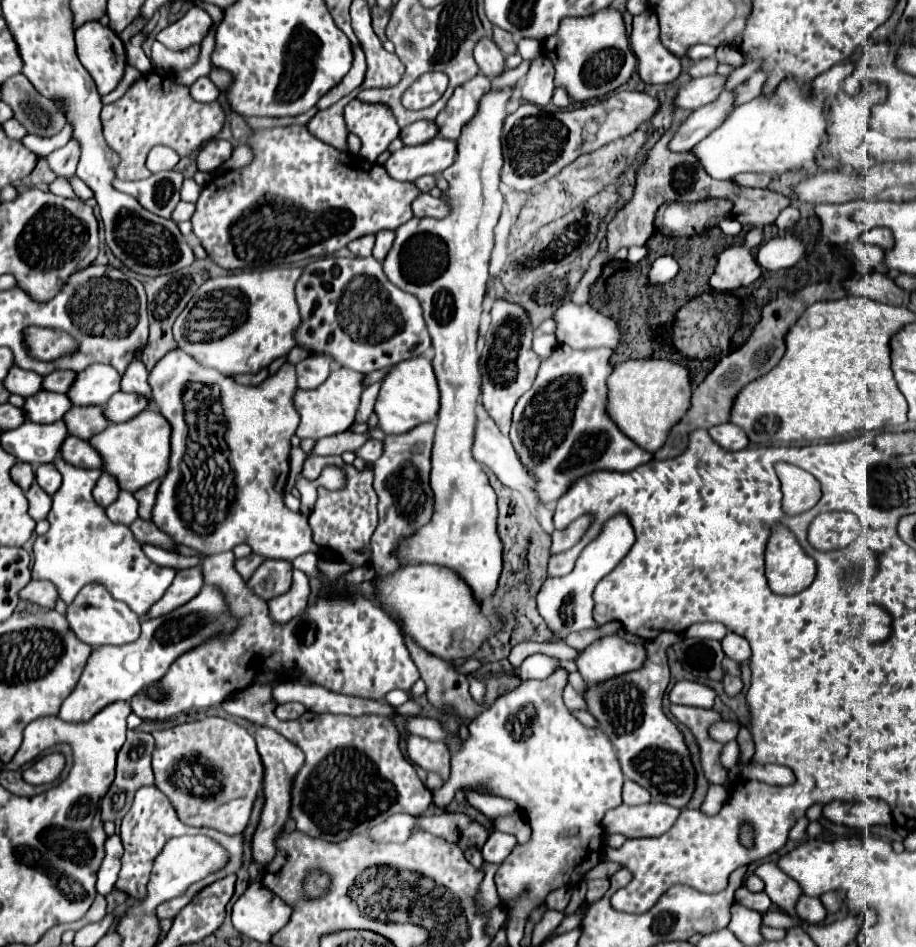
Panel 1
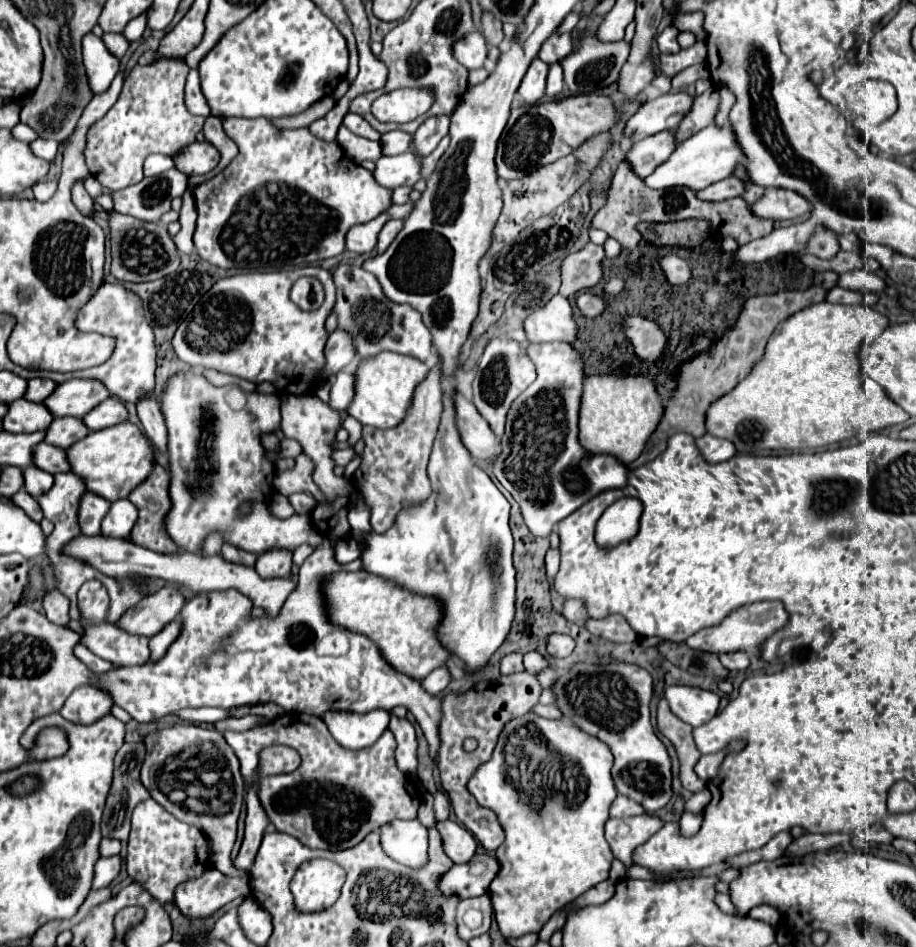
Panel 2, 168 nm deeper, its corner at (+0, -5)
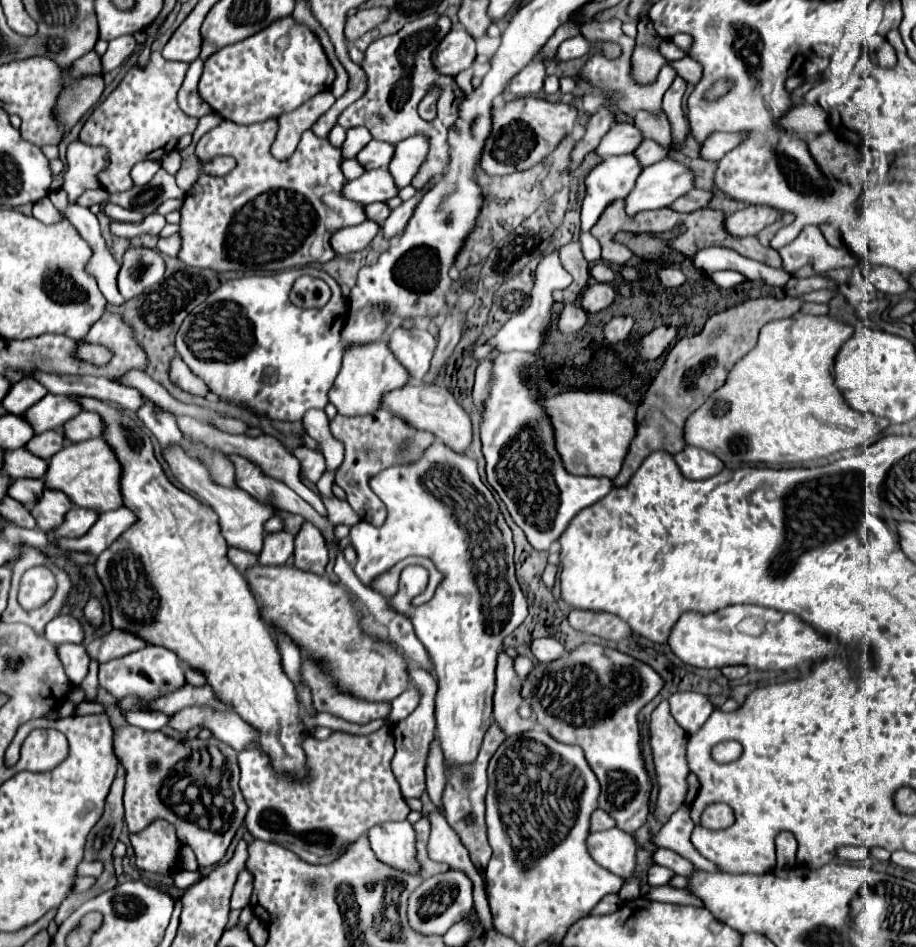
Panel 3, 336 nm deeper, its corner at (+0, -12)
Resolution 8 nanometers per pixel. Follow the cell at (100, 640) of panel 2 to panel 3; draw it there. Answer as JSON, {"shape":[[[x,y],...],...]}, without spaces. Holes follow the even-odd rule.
{"shape":[[[148,644],[146,648],[142,648],[138,652],[132,652],[132,654],[126,654],[122,658],[116,658],[116,660],[102,664],[100,672],[98,672],[100,688],[104,688],[116,700],[122,700],[126,696],[138,696],[144,702],[152,702],[158,696],[166,696],[166,694],[170,694],[186,684],[184,666],[180,664],[180,660],[176,662],[176,658],[178,656],[174,652]]]}

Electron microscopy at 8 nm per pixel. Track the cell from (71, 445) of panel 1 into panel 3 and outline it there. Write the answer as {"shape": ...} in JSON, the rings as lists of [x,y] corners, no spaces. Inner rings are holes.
{"shape":[[[18,448],[18,450],[6,452],[2,470],[10,476],[10,480],[42,478],[46,474],[48,466],[46,466],[46,460],[30,454],[26,448]]]}

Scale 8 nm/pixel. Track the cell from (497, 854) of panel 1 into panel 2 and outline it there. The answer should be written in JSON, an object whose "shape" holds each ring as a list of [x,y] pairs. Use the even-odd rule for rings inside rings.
{"shape":[[[494,853],[474,855],[464,865],[454,865],[440,877],[440,889],[444,893],[456,893],[460,899],[484,895],[500,871],[500,863]]]}

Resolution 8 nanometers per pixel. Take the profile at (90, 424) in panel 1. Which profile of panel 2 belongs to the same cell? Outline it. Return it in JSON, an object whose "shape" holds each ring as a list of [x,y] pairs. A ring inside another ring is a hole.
{"shape":[[[58,417],[46,429],[46,443],[58,445],[62,449],[70,449],[76,441],[84,439],[90,431],[86,429],[84,421],[78,417]]]}

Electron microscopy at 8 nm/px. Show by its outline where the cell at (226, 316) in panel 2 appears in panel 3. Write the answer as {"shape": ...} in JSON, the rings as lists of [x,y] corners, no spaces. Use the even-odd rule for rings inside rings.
{"shape":[[[312,266],[292,268],[272,276],[243,276],[228,280],[186,316],[176,336],[176,352],[222,402],[246,408],[270,420],[298,422],[306,410],[324,408],[328,404],[328,390],[332,388],[342,364],[344,344],[340,332],[348,316],[346,302],[348,300],[342,296],[336,280],[324,270]],[[300,274],[320,276],[332,288],[332,298],[324,308],[298,308],[290,302],[290,288]]]}

